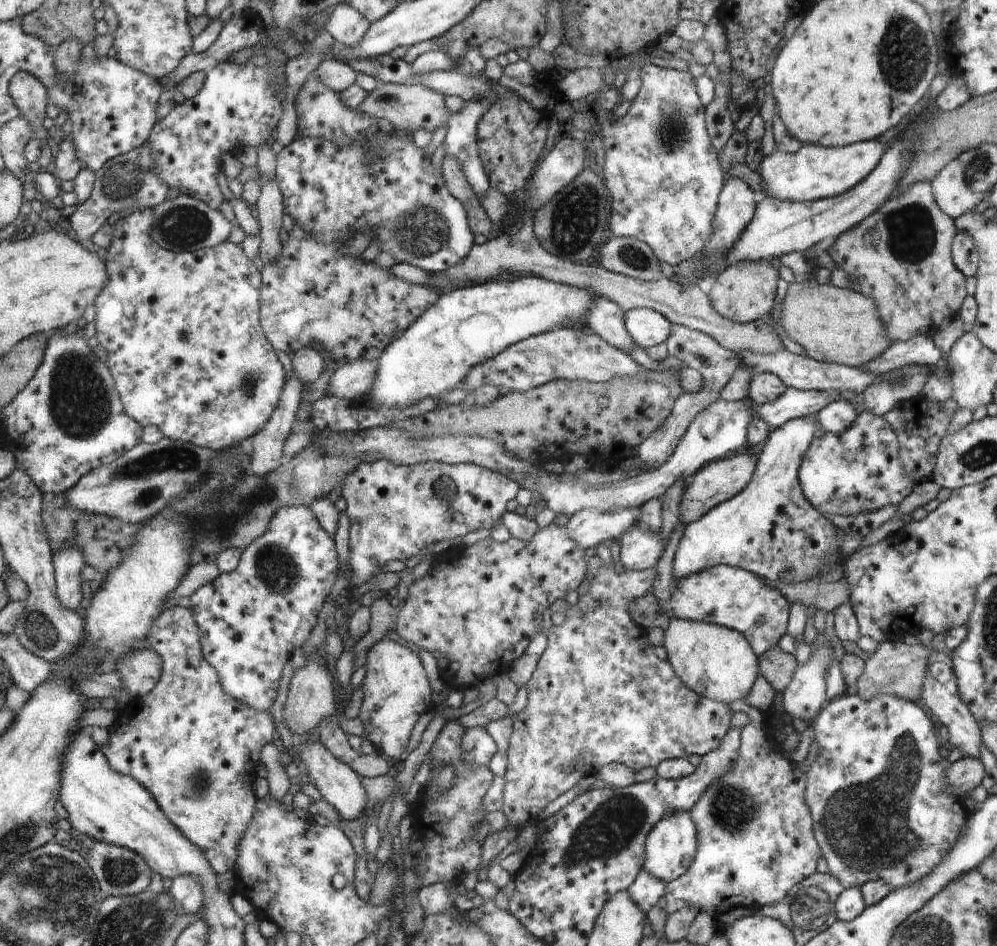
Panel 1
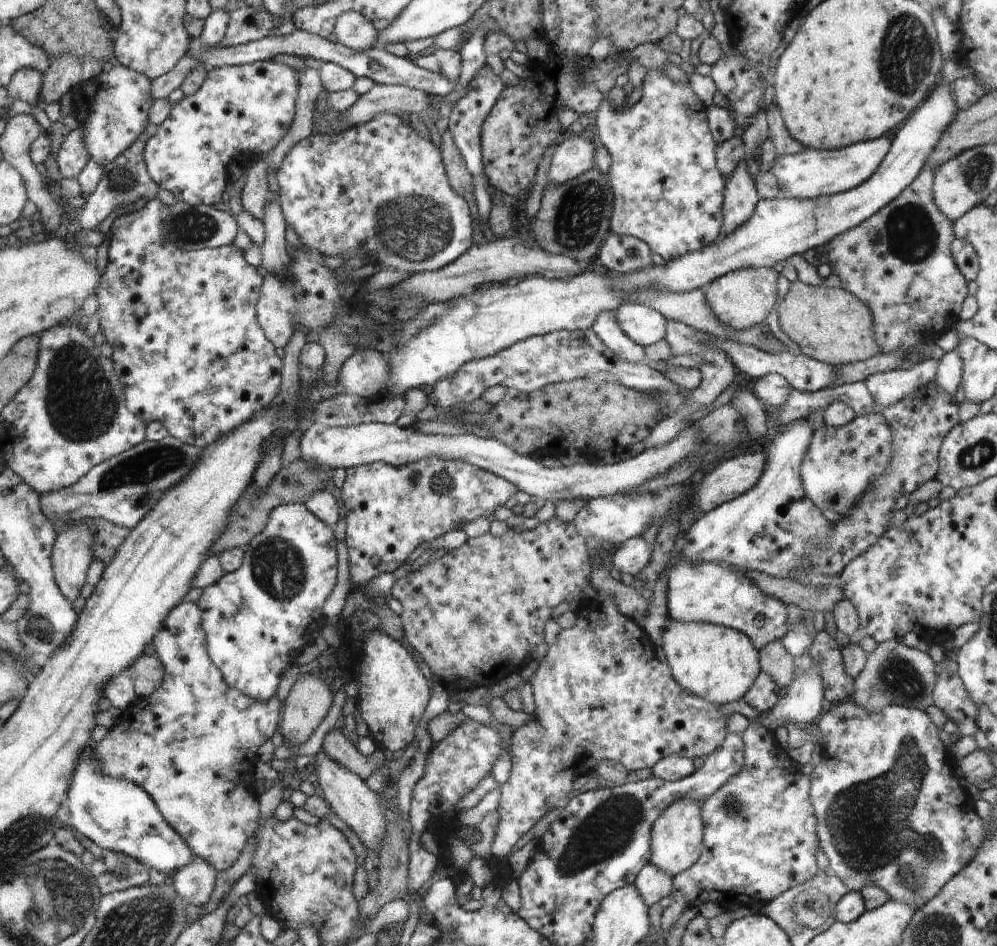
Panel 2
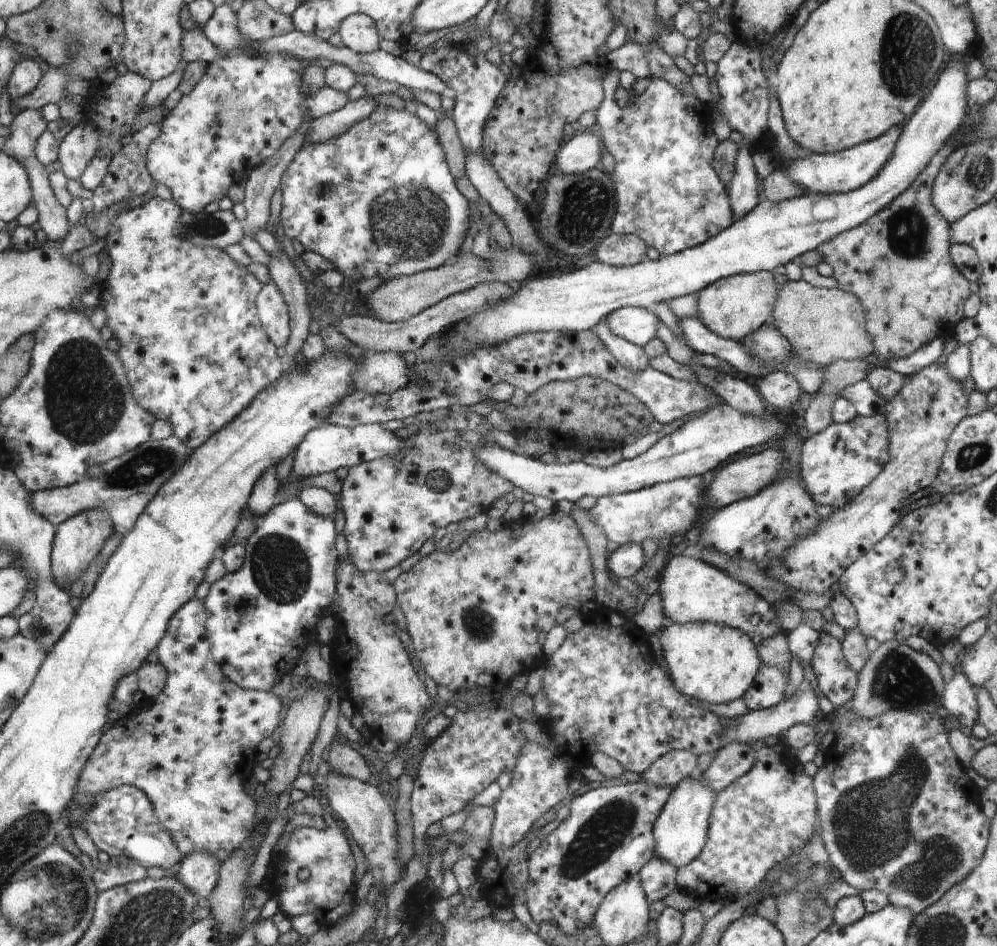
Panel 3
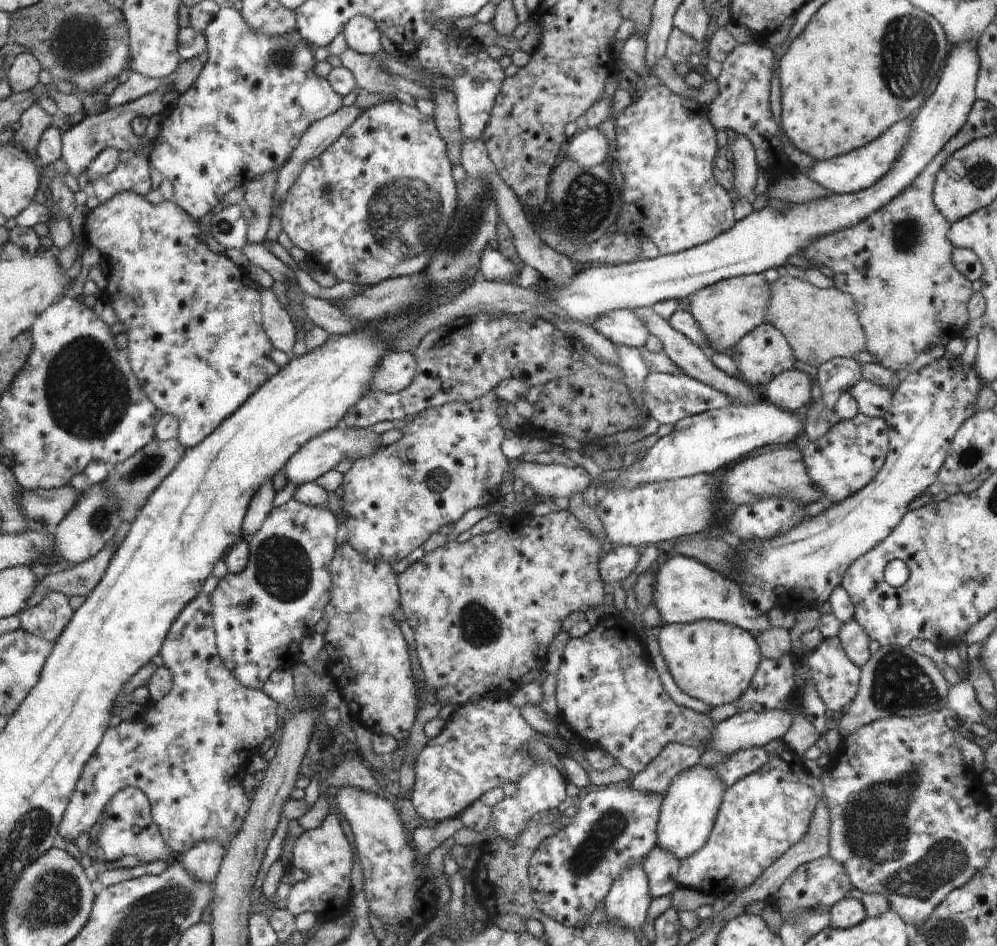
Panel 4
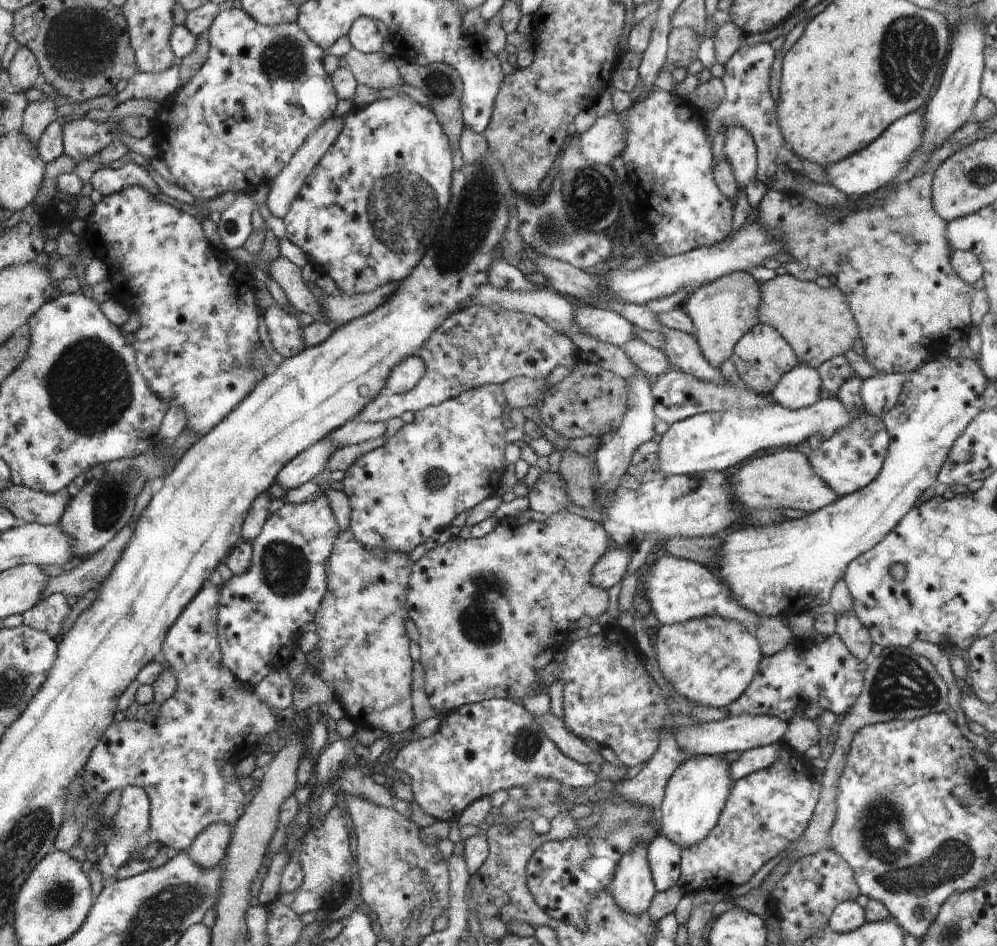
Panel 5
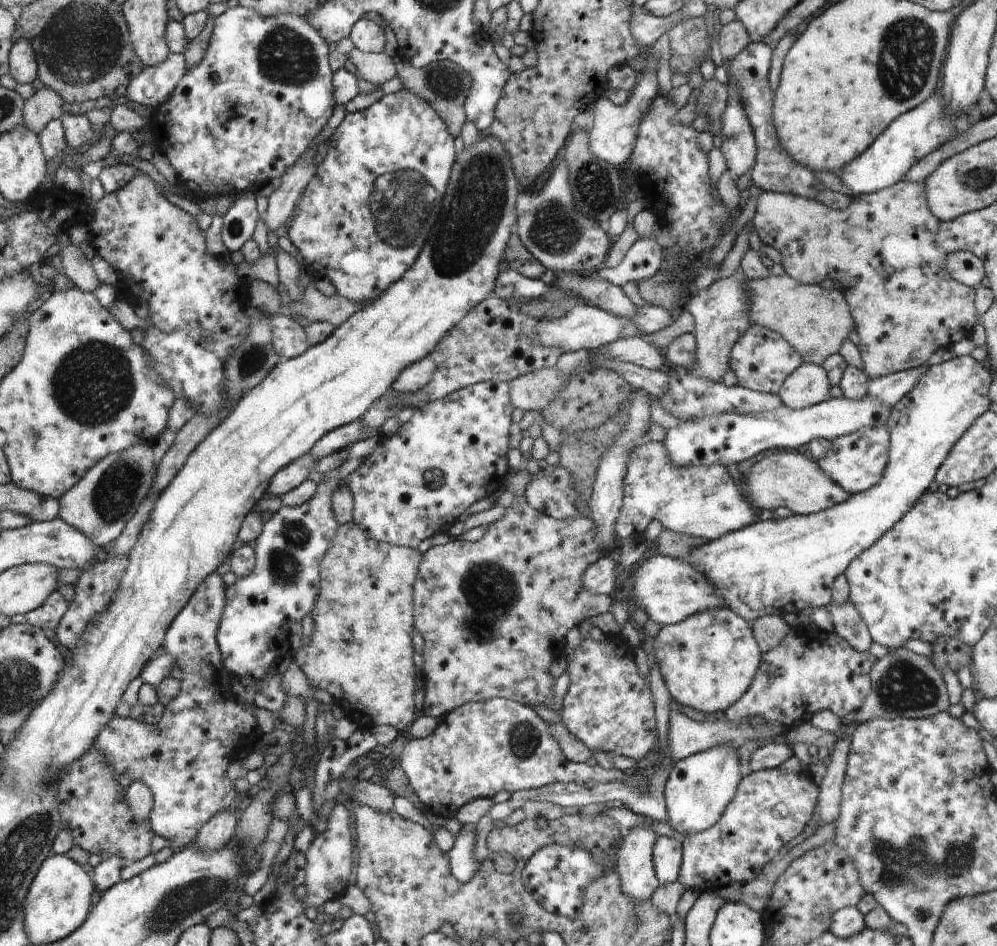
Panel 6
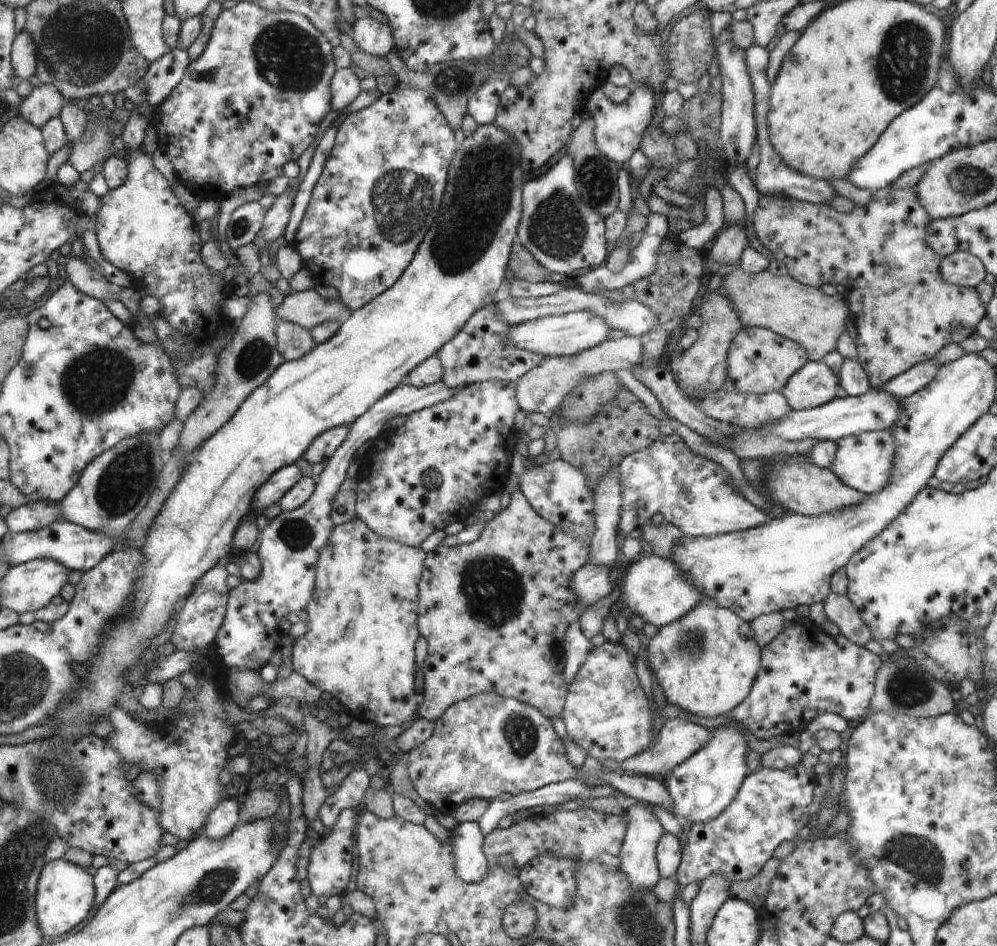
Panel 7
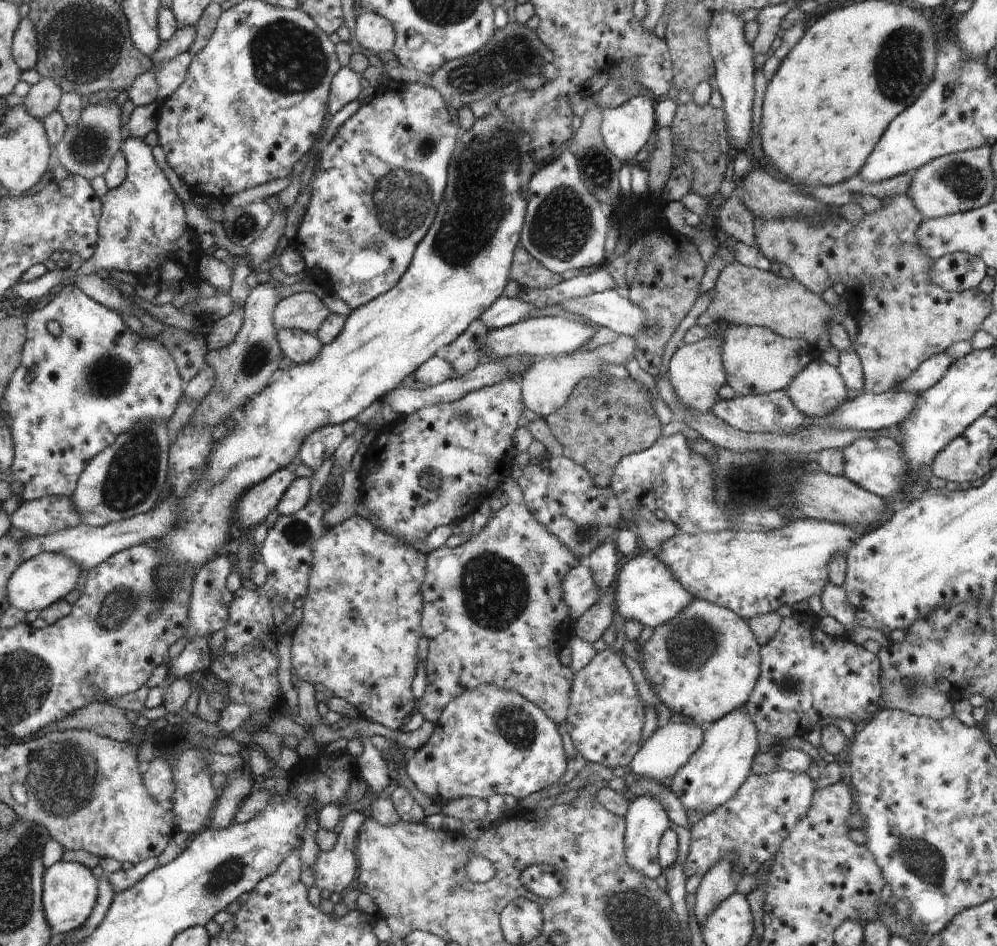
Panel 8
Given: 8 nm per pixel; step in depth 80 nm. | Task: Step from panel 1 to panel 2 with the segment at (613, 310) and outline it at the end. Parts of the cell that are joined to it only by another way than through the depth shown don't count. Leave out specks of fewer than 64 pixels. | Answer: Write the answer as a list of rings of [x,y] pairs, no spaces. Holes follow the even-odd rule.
[[[615,311],[602,313],[591,328],[598,338],[621,359],[641,365],[647,363],[645,347],[631,341],[629,335],[618,326]]]

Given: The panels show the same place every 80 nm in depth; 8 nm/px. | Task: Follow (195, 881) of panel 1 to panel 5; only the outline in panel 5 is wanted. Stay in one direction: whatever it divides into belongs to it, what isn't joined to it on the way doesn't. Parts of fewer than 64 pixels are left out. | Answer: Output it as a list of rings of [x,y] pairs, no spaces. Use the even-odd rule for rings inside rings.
[[[212,824],[194,840],[187,850],[189,857],[198,864],[212,868],[227,854],[234,825]]]

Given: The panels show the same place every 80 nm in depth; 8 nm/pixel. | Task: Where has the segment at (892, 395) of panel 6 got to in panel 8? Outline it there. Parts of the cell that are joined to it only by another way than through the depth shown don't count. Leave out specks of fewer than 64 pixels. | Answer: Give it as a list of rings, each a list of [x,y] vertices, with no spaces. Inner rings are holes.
[[[946,351],[930,357],[897,388],[898,390],[904,389],[920,394],[922,391],[932,388],[946,374],[947,368],[954,361],[955,359]]]

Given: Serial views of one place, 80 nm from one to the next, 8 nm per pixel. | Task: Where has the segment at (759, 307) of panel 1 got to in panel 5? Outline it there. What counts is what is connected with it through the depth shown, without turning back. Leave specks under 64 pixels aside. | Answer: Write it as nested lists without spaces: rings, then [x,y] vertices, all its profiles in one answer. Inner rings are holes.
[[[738,271],[699,286],[683,305],[694,327],[695,337],[704,358],[719,368],[733,356],[737,342],[758,324],[758,308],[762,302],[761,284],[748,271]]]

